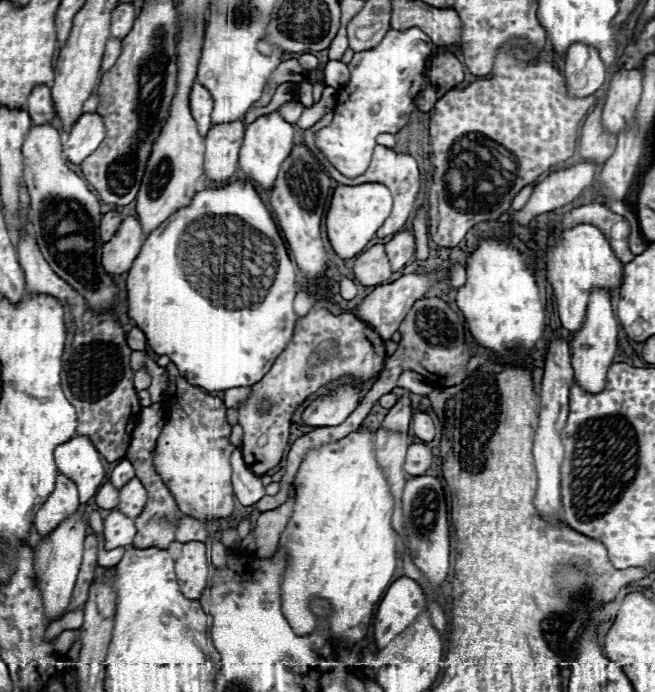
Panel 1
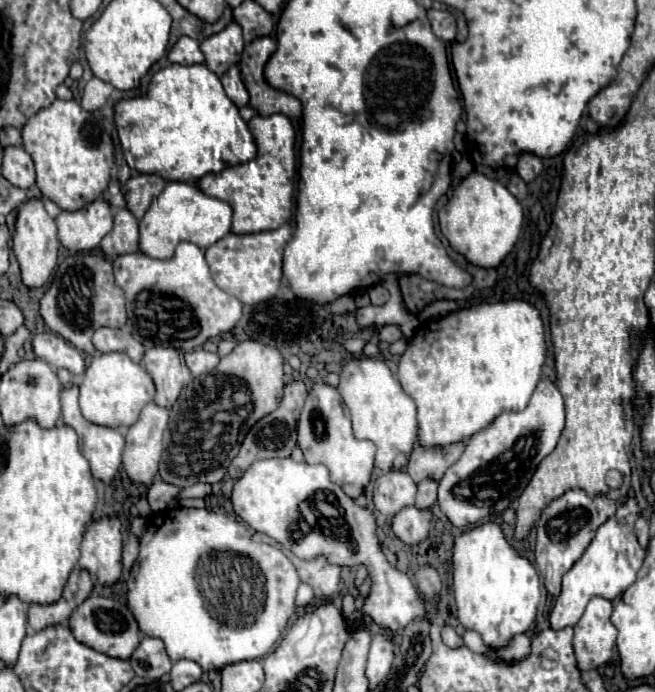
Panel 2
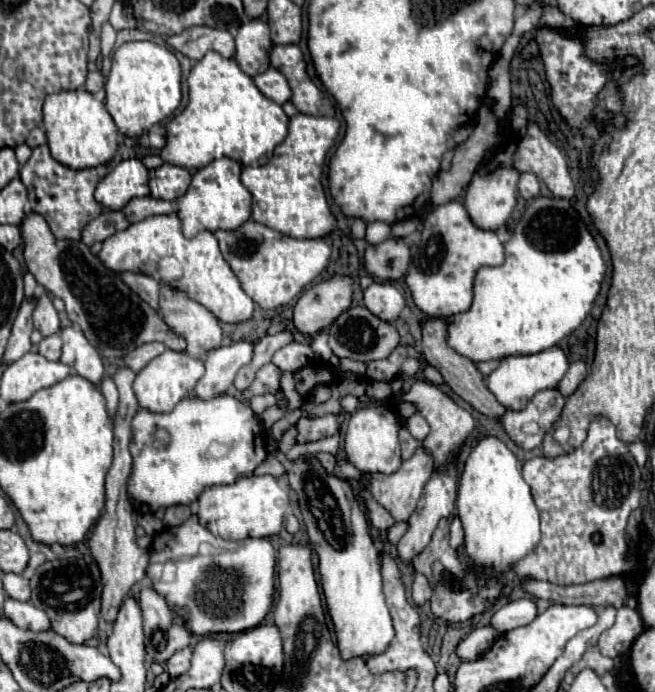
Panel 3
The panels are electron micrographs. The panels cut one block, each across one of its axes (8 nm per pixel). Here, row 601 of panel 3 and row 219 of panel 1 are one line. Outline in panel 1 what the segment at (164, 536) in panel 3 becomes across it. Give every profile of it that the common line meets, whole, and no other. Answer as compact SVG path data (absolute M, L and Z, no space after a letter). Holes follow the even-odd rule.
M236 180L196 192L190 206L176 210L168 220L152 230L128 272L126 288L128 316L146 334L148 346L160 356L170 356L178 366L178 372L190 384L204 390L228 390L256 384L270 370L276 356L288 346L298 320L292 306L298 292L296 268L288 258L286 244L280 238L270 212L250 180Z

